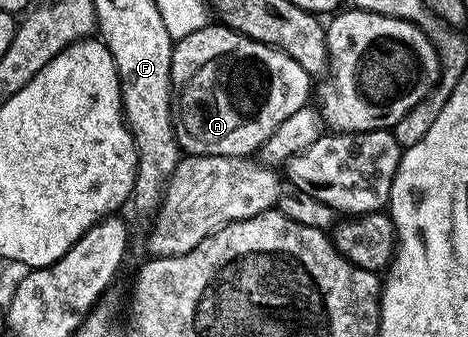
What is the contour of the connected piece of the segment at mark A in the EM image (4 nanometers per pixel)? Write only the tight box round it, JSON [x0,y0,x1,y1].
[171,27,312,156]

